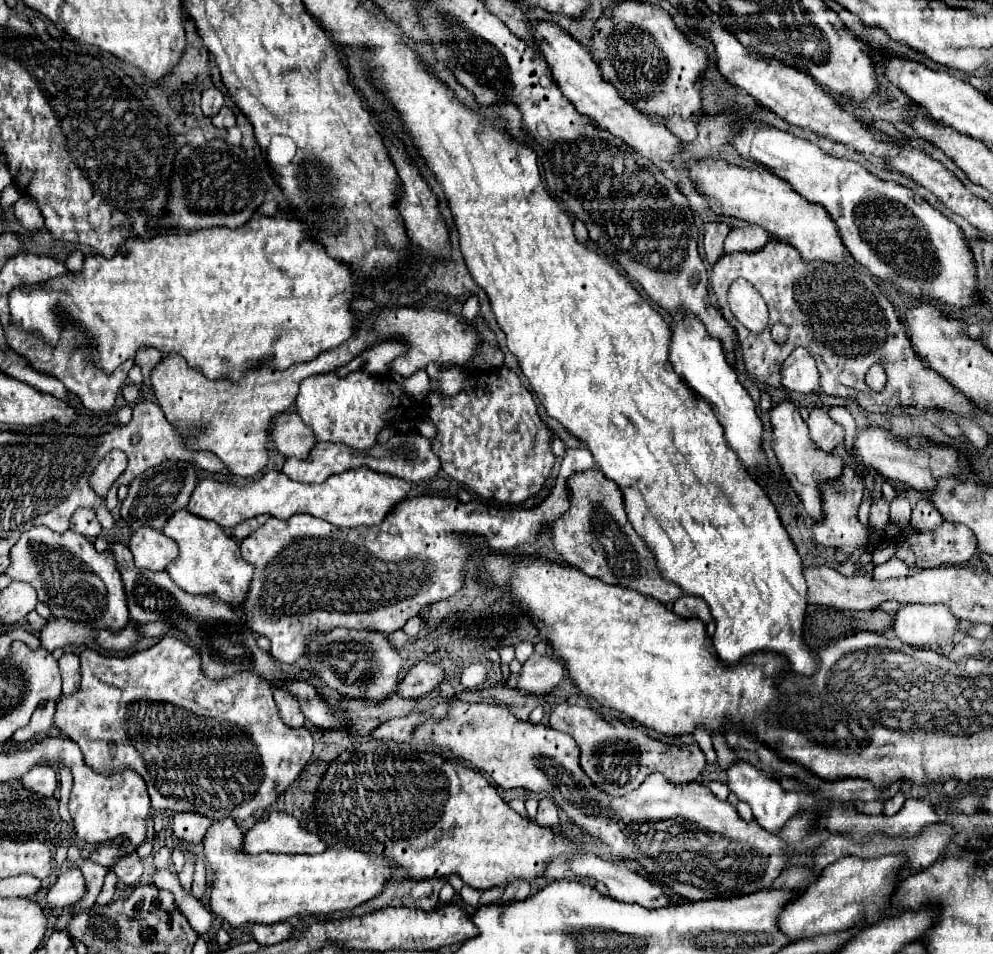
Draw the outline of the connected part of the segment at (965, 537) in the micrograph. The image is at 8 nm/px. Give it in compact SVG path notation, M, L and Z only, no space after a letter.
M944 522L936 530L910 534L918 568L960 566L976 554L976 538L966 526Z

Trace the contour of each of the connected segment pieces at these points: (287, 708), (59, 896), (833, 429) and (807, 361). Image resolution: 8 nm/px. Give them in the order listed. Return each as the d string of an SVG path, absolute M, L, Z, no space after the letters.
M272 686L272 694L274 694L274 702L280 710L282 720L292 728L304 726L304 714L300 712L296 696L292 696L292 692L284 686Z
M72 868L68 872L64 872L62 876L58 876L56 884L50 886L48 890L48 908L56 908L56 910L62 910L62 908L68 908L68 906L74 906L78 904L84 896L86 896L86 880L84 876L80 874L78 868Z
M812 408L806 424L810 428L812 442L824 452L832 452L832 448L844 442L844 430L832 422L832 418L822 408Z
M796 348L782 364L782 386L790 392L810 394L818 392L818 370L814 358L804 350Z

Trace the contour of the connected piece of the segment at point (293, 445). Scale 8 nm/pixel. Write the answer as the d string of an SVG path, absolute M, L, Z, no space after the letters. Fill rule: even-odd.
M296 412L276 416L268 428L268 438L274 444L274 450L286 458L306 458L310 448L316 444L312 430Z

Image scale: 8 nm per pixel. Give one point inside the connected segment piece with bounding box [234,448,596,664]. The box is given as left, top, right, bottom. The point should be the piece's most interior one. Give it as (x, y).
(309, 577)

